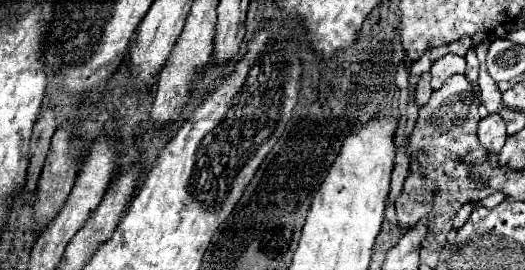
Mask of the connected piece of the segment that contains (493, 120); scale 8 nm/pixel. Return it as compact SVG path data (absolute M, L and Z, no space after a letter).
M492 113L480 121L478 139L480 139L480 145L486 147L488 151L498 153L504 147L506 137L508 137L506 135L506 123L498 113Z

